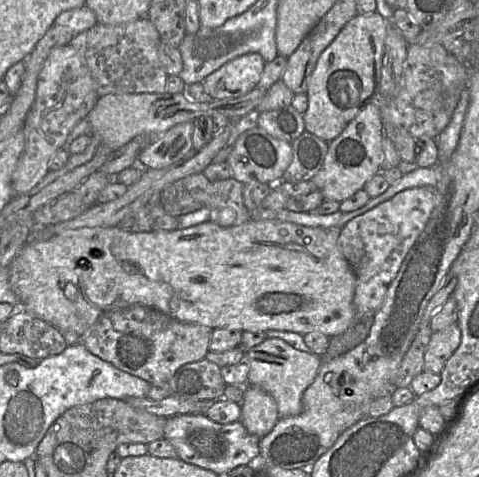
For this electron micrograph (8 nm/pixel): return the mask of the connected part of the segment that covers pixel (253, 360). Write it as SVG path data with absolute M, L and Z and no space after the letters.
M266 338L246 353L245 361L250 367L247 385L268 392L276 401L282 418L296 416L302 412L303 393L316 378L322 357L313 352L299 351L279 338Z

